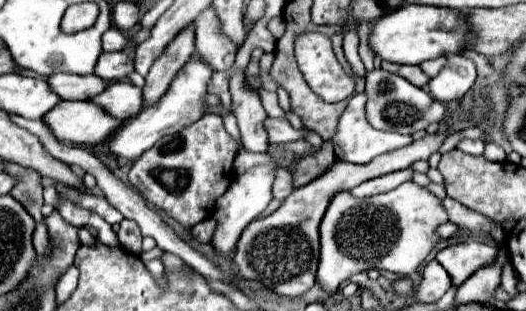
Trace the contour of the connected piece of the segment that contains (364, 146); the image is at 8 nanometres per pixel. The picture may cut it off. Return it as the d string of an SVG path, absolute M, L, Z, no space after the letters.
M355 94L355 96L351 96L349 106L341 114L335 136L331 138L331 142L333 142L333 148L335 148L337 160L353 162L353 164L369 164L379 154L385 154L385 152L391 152L391 150L397 150L397 148L403 148L403 146L411 144L413 138L397 134L397 132L375 130L365 118L365 94Z

